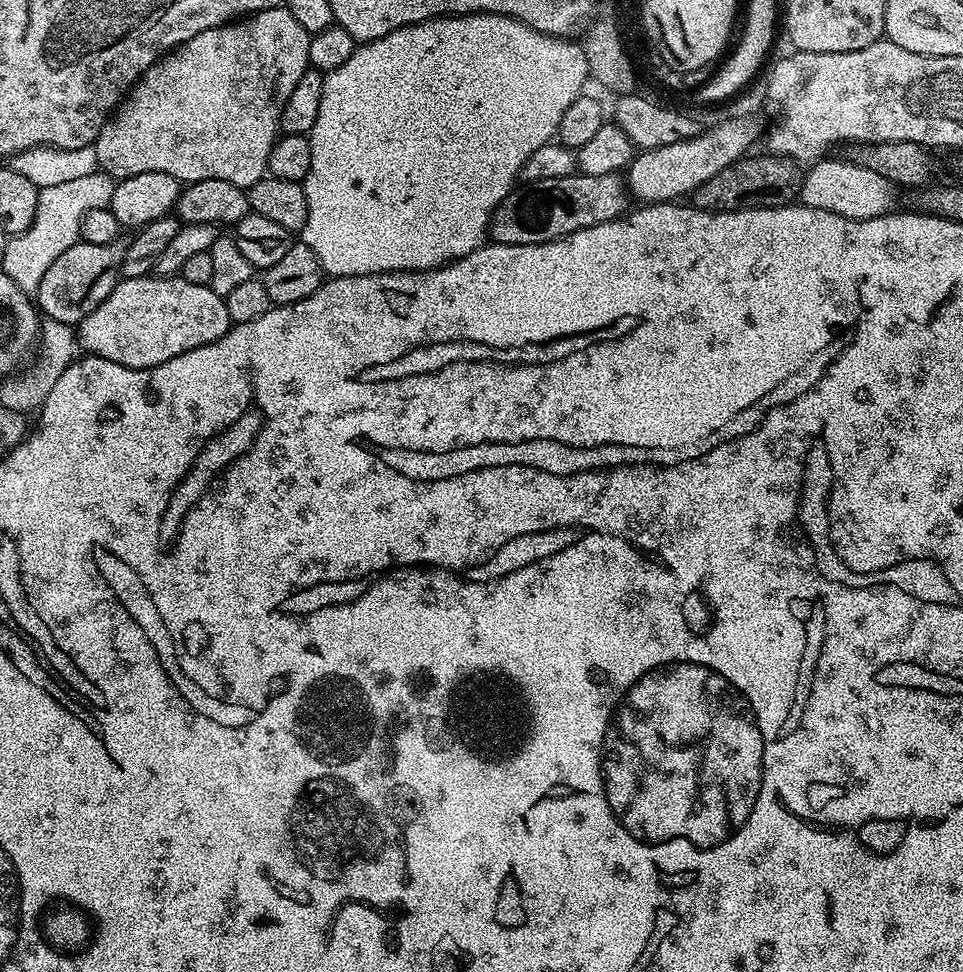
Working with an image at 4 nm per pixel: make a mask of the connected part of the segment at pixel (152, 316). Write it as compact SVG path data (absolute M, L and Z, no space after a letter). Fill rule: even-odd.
M149 274L121 279L109 296L78 325L78 344L85 353L118 362L127 368L153 368L162 362L170 362L170 358L178 358L178 354L186 350L218 342L232 325L224 297L214 294L211 286L194 286L194 282L186 282L179 275Z

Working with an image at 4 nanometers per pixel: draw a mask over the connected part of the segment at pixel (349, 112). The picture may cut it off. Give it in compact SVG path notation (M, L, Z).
M475 12L469 16L437 16L435 20L424 20L421 24L407 24L382 38L361 43L354 50L354 54L350 54L350 58L346 58L346 62L342 62L342 66L338 66L338 70L327 73L322 86L322 102L318 105L318 118L314 118L312 131L307 135L310 142L310 170L302 181L306 202L308 203L302 242L306 246L310 246L310 250L314 250L314 254L318 254L318 262L324 267L325 273L329 277L334 277L369 276L379 272L429 272L431 268L441 268L442 265L453 260L461 260L466 254L481 248L486 242L488 225L492 222L492 215L496 212L497 206L509 196L513 188L517 187L524 170L524 163L530 158L530 154L534 154L534 150L538 150L542 145L549 143L559 133L562 114L566 114L570 102L579 98L585 91L584 86L589 83L590 79L584 75L584 58L577 51L577 48L574 48L571 44L571 39L562 36L548 36L544 32L526 26L520 20L515 20L509 16L499 16L493 12Z

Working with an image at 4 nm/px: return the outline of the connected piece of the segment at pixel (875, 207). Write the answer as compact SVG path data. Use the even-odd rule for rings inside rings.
M822 158L815 161L801 179L801 203L814 209L830 210L851 220L868 220L893 209L895 187L888 179L847 160Z

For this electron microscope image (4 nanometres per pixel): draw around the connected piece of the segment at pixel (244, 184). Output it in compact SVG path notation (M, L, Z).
M287 6L267 8L261 12L253 12L247 18L241 18L230 24L223 24L210 30L202 30L202 34L194 34L186 43L180 44L171 52L160 57L155 64L148 67L140 76L131 92L124 97L119 109L108 117L104 129L98 134L94 145L97 152L97 162L103 171L108 172L116 180L125 180L131 176L137 176L143 172L161 172L170 174L174 179L193 184L206 178L222 178L222 182L230 182L242 189L251 188L254 182L258 182L268 172L268 159L270 150L276 144L280 132L280 115L282 106L286 106L286 98L298 86L298 78L310 67L308 55L310 54L310 33L302 30L302 25L290 14Z

